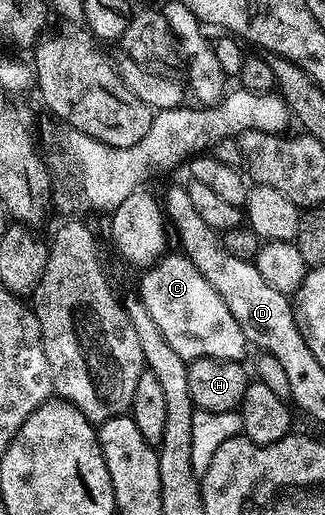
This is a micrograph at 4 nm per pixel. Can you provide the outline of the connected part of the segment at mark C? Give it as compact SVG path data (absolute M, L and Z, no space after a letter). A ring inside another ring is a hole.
M181 252L172 253L159 257L148 271L143 272L146 274L142 277L140 288L144 307L148 307L156 327L160 327L160 335L164 335L172 351L188 363L201 357L242 361L248 350L248 342L244 331L240 331L240 323L232 319L232 311L228 311L216 287L212 287L212 283L196 271L191 261Z

